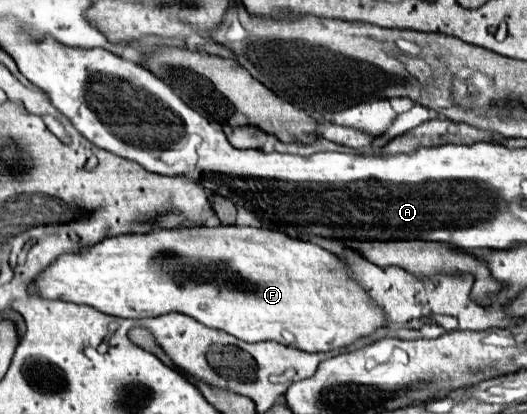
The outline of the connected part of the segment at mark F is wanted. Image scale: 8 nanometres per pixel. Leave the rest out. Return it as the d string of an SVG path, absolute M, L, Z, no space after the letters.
M219 225L109 237L77 255L61 255L37 277L35 287L39 295L47 299L91 305L97 311L115 317L143 319L175 311L189 315L207 327L223 329L247 343L279 341L309 353L347 347L355 339L367 337L385 325L383 311L379 311L359 283L343 271L343 265L333 253L309 241L291 239L281 231L261 227Z

